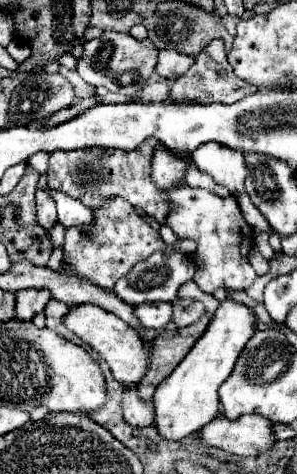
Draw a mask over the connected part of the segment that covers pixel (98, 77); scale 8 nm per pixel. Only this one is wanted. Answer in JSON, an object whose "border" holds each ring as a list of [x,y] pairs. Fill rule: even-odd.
{"border":[[[103,32],[99,38],[85,42],[85,52],[79,58],[79,62],[77,62],[77,68],[79,68],[79,76],[87,84],[105,86],[109,92],[121,92],[121,94],[137,98],[137,94],[143,88],[143,82],[155,70],[157,54],[159,54],[159,50],[153,46],[153,42],[149,42],[149,38],[139,42],[127,32]],[[125,72],[137,72],[139,74],[139,82],[131,82],[127,86],[121,86],[119,84],[119,76],[125,74]]]}

